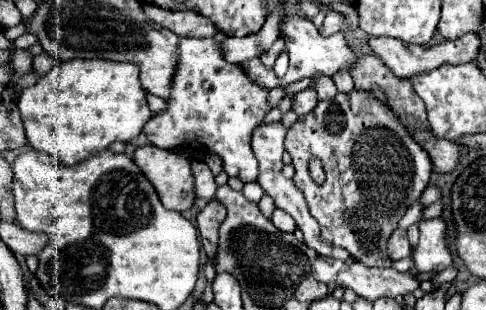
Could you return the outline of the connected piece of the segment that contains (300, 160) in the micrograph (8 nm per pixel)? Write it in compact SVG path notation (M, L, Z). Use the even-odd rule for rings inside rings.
M354 90L350 94L338 94L332 100L318 102L310 114L300 116L288 130L284 148L294 160L294 184L304 194L312 216L320 222L324 240L348 250L354 260L366 266L390 266L392 260L386 252L388 238L398 228L406 208L422 196L432 172L428 154L404 132L404 128L400 128L396 114L386 104L380 104L370 92ZM312 156L322 160L326 172L326 182L322 186L310 178L308 160Z

